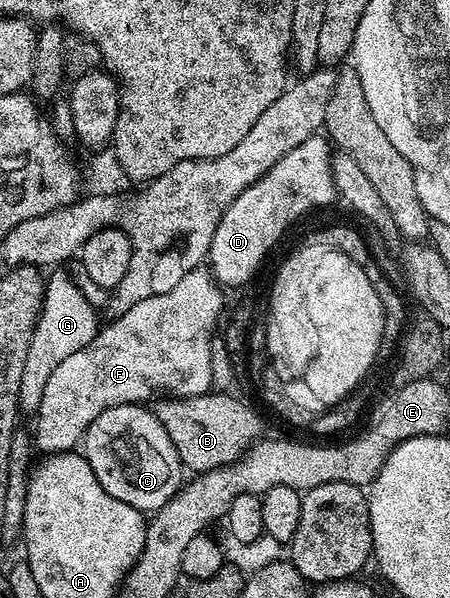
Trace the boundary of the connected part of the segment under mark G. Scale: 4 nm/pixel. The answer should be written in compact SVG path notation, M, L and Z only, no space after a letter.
M62 267L55 268L51 272L54 274L45 278L42 314L38 316L38 326L34 328L32 343L28 347L28 359L24 363L24 375L20 379L18 404L23 414L37 414L40 399L44 395L44 385L48 383L52 371L56 371L56 367L60 367L68 355L80 351L80 347L88 347L100 328L100 320L94 314L85 291L64 270Z

